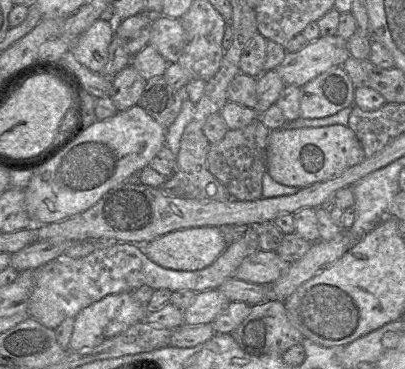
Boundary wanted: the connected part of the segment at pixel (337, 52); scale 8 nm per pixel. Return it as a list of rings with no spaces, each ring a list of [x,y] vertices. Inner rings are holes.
[[[338,35],[319,37],[302,50],[286,53],[275,69],[287,85],[303,87],[333,67],[341,67],[350,57],[347,41]]]

